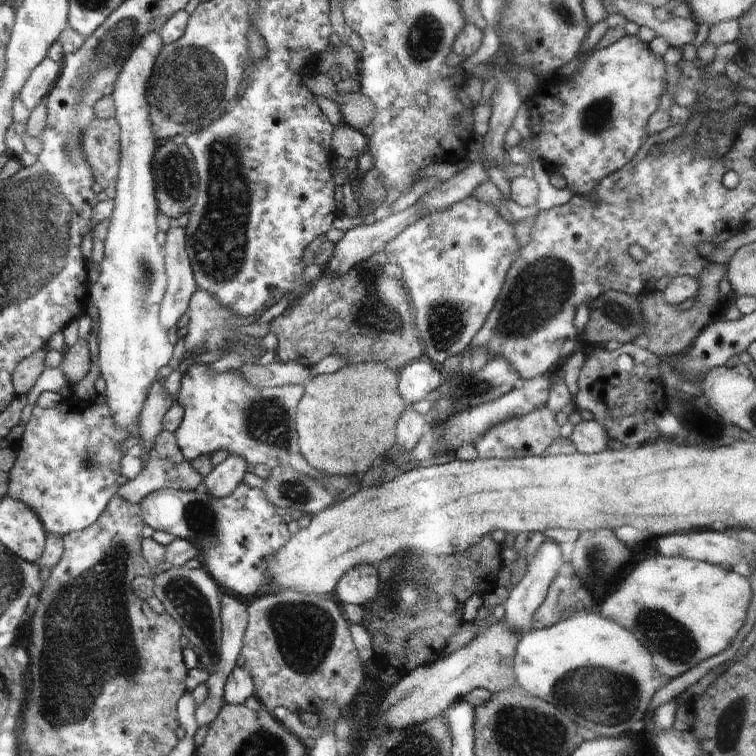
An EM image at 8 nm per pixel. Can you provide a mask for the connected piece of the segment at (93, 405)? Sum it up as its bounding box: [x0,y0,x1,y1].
[9,391,129,537]

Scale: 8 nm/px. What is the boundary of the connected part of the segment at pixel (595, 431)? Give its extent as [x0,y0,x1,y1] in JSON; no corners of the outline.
[569,419,610,454]

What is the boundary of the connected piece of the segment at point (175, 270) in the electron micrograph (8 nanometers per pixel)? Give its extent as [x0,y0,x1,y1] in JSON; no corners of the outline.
[159,225,197,331]

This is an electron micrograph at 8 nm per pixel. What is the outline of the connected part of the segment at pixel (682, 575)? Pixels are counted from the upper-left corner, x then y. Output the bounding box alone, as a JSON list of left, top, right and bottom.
[600,554,753,680]

